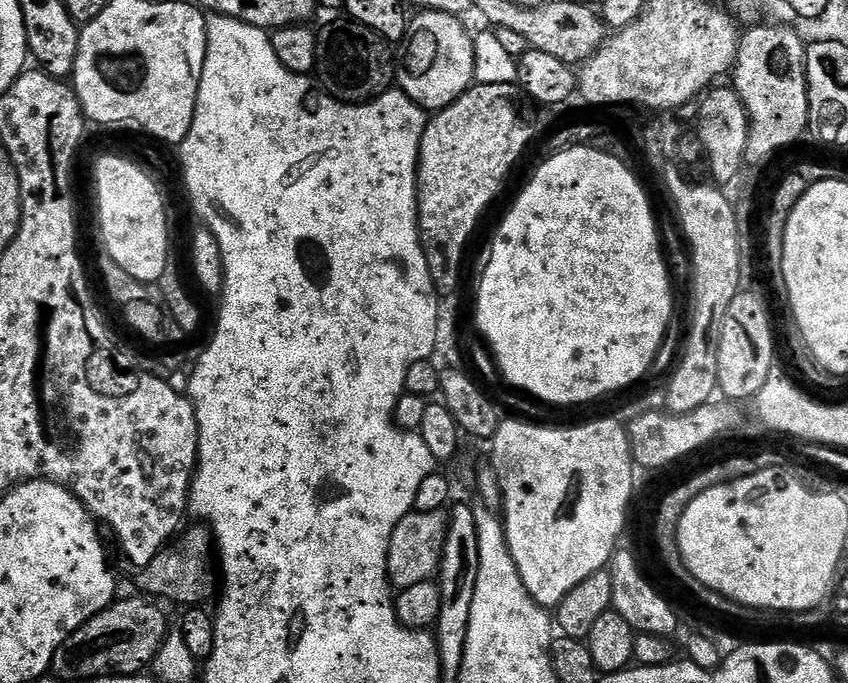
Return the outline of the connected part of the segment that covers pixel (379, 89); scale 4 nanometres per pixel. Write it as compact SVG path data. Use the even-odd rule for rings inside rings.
M351 18L336 20L316 33L316 70L318 84L335 100L362 104L375 100L393 87L398 60L392 57L393 45L379 32Z

